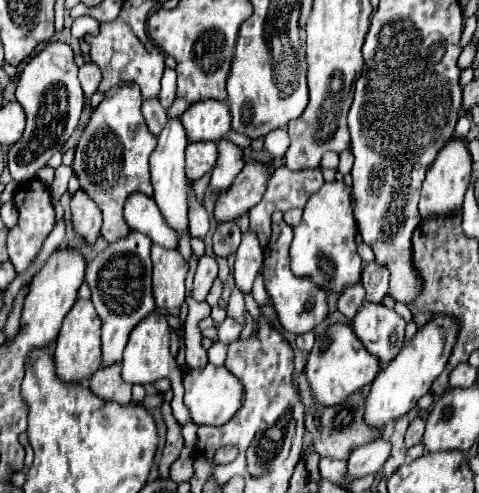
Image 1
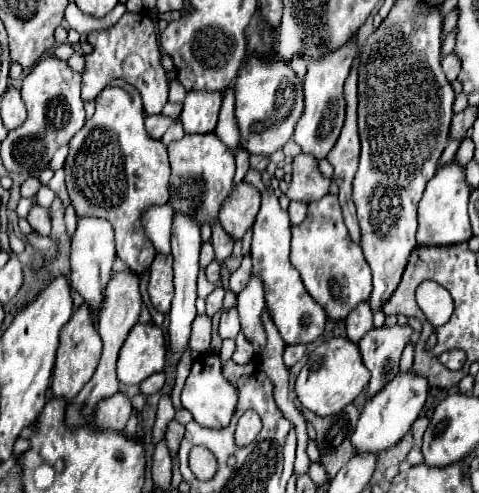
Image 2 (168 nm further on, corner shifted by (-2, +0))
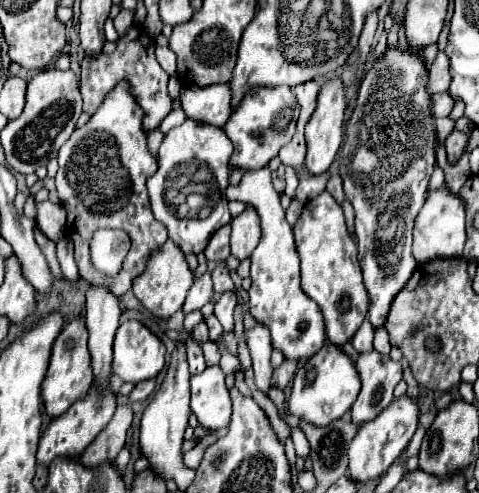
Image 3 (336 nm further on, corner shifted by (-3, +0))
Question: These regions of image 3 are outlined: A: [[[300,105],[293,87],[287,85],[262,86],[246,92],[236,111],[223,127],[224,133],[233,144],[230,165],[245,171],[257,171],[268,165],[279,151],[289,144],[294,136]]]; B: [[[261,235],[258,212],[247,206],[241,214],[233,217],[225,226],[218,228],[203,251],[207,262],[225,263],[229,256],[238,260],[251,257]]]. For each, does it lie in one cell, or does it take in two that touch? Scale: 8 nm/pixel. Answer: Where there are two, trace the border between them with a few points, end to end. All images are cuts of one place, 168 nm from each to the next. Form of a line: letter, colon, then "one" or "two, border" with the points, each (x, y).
A: one
B: two, border (229, 223), (230, 233), (228, 240), (231, 254)

